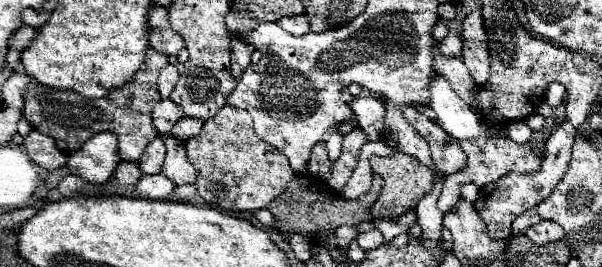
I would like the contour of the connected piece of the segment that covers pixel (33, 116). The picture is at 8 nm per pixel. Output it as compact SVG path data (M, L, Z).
M149 48L145 62L137 70L137 74L131 78L131 82L111 90L111 94L105 96L103 100L87 100L75 94L73 90L61 92L33 80L23 92L25 96L23 116L29 120L33 128L51 136L55 140L55 146L63 154L71 154L73 150L79 150L85 140L93 138L99 132L113 132L117 136L117 148L119 148L121 160L137 160L145 152L145 146L157 136L151 110L155 102L161 100L157 90L157 78L161 68L165 68L167 64L169 64L167 54L159 54L157 50Z

